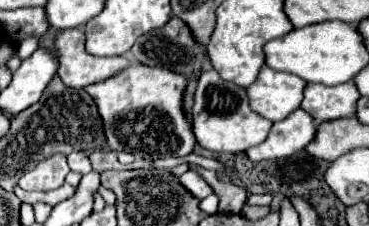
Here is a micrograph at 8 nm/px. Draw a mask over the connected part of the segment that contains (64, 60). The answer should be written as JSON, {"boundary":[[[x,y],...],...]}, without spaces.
{"boundary":[[[65,29],[55,35],[59,77],[67,87],[83,89],[99,83],[129,65],[127,57],[95,57],[83,51],[83,29]]]}

